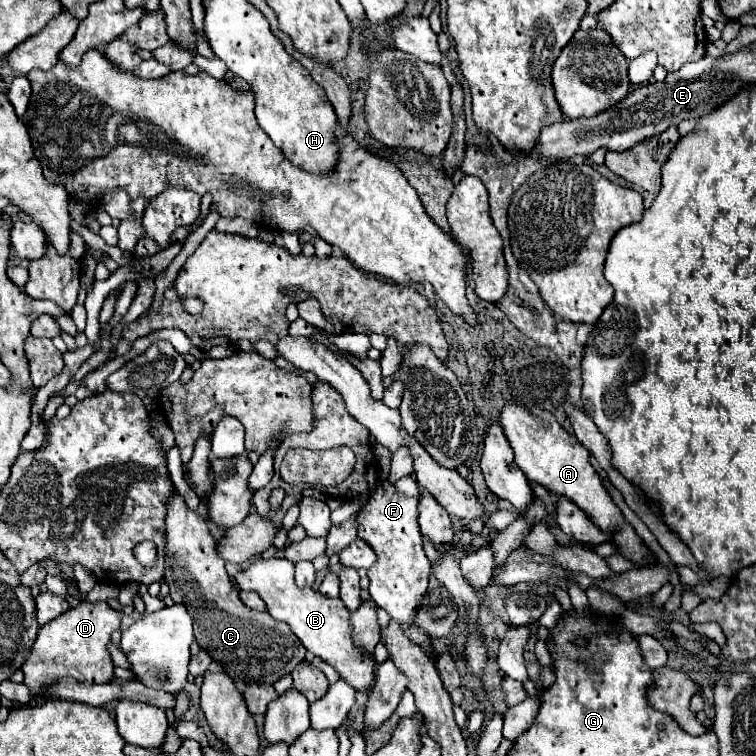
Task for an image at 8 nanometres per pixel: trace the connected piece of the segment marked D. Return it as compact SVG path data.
M79 602L63 616L41 626L29 658L23 662L23 684L31 690L33 698L45 696L53 682L59 678L75 678L79 682L101 684L113 678L113 662L107 654L107 640L121 624L121 614L107 606L107 602Z

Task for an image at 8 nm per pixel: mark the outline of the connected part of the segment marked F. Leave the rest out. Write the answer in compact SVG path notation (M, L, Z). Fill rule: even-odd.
M411 476L399 480L399 484L389 484L386 480L379 481L373 496L369 496L367 504L357 514L357 536L367 542L377 554L377 562L369 568L367 576L371 580L369 594L379 604L379 608L387 610L387 614L401 626L403 634L411 644L423 648L423 652L437 660L433 640L429 634L415 624L417 608L421 606L421 598L427 592L431 562L425 556L421 544L421 532L417 524L417 500L419 488Z

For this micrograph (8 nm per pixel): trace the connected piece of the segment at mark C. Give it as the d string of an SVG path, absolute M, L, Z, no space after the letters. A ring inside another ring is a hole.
M173 490L167 502L167 518L165 518L165 582L169 586L169 596L175 604L183 604L193 618L195 638L201 648L205 648L215 662L235 680L239 688L249 684L275 684L285 674L291 674L297 664L301 664L307 656L307 650L299 644L297 636L287 628L287 624L277 622L269 612L257 612L247 608L237 592L231 588L231 580L225 570L225 562L215 552L215 538L209 530L207 520L189 510L185 498Z

